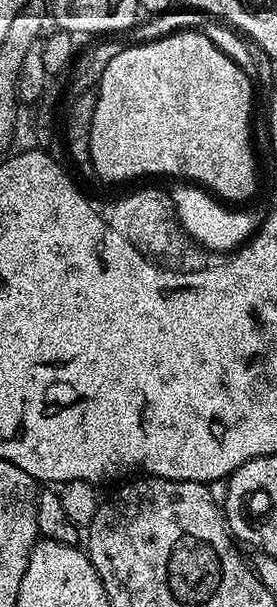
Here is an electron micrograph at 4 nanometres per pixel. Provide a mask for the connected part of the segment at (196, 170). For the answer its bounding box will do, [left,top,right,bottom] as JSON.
[90,30,256,204]

